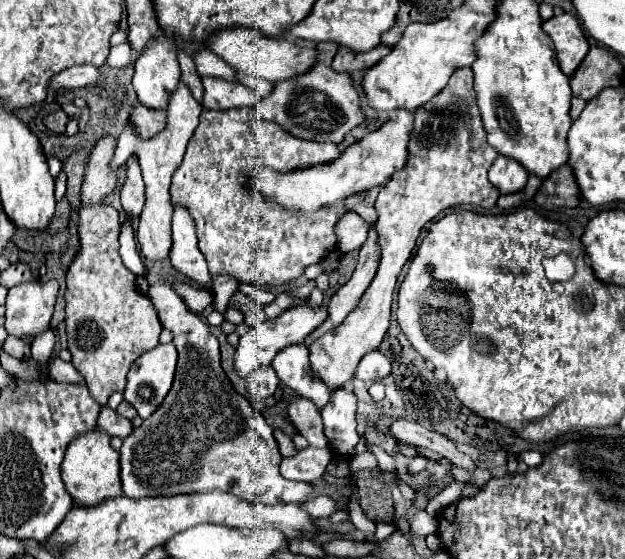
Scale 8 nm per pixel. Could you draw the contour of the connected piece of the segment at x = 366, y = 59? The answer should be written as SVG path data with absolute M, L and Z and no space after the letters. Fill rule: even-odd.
M380 44L378 48L374 48L374 50L366 52L366 54L360 54L360 52L344 52L344 50L346 50L346 48L340 48L340 52L336 54L334 64L332 64L334 70L338 70L338 72L366 70L366 68L374 66L376 62L380 62L380 60L390 52L390 48L384 46L384 44ZM344 66L346 66L346 70L344 70Z

